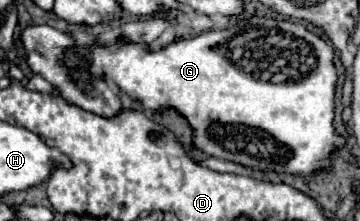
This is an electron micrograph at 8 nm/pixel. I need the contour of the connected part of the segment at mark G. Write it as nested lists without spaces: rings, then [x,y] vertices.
[[[254,16],[254,18],[240,20],[238,24],[234,24],[228,30],[210,30],[210,32],[204,32],[204,34],[200,34],[196,38],[190,38],[190,40],[178,40],[176,44],[170,44],[160,52],[148,52],[140,44],[116,42],[110,48],[102,48],[102,46],[94,46],[92,50],[76,48],[76,56],[82,56],[82,54],[90,54],[92,74],[102,76],[104,80],[118,84],[128,96],[138,98],[144,104],[144,108],[160,110],[160,108],[172,106],[180,114],[184,114],[188,118],[190,126],[194,128],[194,144],[200,150],[208,152],[210,156],[216,156],[216,158],[222,158],[222,160],[232,160],[232,162],[238,162],[238,164],[244,164],[244,166],[250,166],[250,168],[256,168],[256,170],[262,170],[262,172],[276,172],[276,174],[290,172],[290,174],[302,174],[304,176],[304,174],[312,174],[316,170],[328,168],[330,166],[330,152],[334,150],[334,146],[342,144],[342,138],[338,138],[334,134],[334,126],[332,126],[332,122],[334,122],[334,86],[336,86],[334,50],[326,40],[318,38],[316,34],[308,32],[304,26],[300,26],[296,22],[256,18]]]

